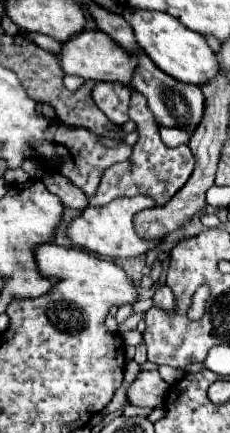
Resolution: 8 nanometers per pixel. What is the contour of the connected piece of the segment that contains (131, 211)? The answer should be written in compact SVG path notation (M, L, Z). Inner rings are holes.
M137 195L137 197L119 197L111 201L105 207L87 207L83 209L73 221L67 225L67 237L73 245L83 247L99 257L119 259L119 257L137 257L149 249L153 249L159 241L143 241L135 229L133 229L133 217L135 213L153 207L153 201L149 197Z

